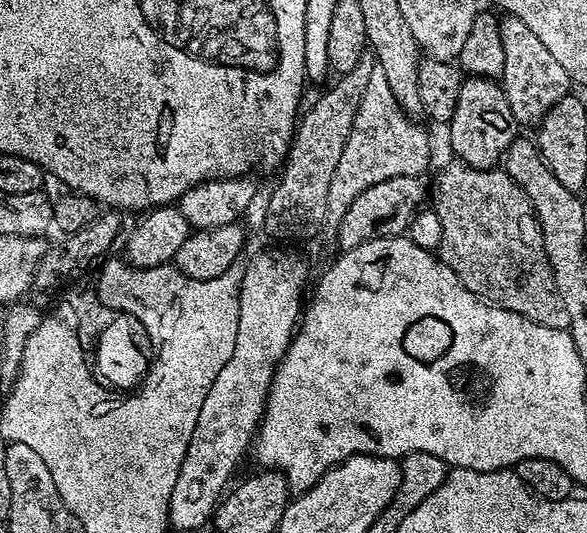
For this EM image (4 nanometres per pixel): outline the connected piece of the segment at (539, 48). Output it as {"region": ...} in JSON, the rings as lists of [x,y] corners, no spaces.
{"region":[[[505,16],[500,19],[500,24],[505,67],[499,81],[511,104],[511,112],[517,123],[522,127],[529,125],[532,127],[540,123],[548,110],[555,104],[559,104],[559,100],[567,97],[570,93],[571,79],[569,73],[563,68],[563,64],[559,64],[559,60],[555,60],[555,56],[547,52],[539,36],[535,36],[535,32],[531,32],[531,28],[523,24],[523,20]]]}

